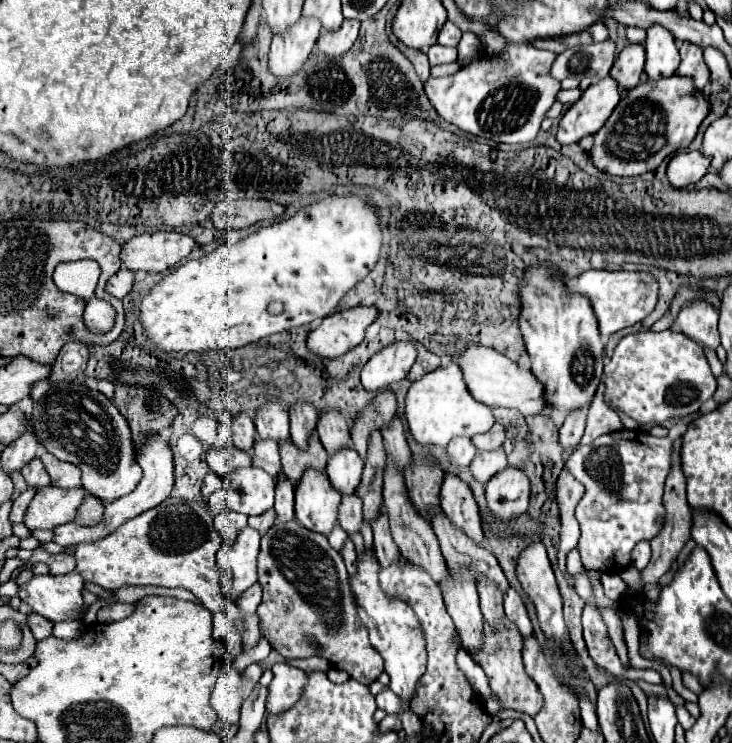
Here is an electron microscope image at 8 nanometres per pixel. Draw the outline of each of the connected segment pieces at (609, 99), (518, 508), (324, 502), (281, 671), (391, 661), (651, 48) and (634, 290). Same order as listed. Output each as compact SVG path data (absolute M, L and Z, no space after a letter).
M610 76L588 86L582 98L576 104L572 104L562 116L556 134L558 142L574 144L580 142L584 136L596 134L610 118L618 102L620 102L620 92Z
M504 468L486 484L486 500L494 520L510 520L530 504L530 480L520 468Z
M308 468L294 486L296 520L308 530L330 534L338 520L340 494L330 484L328 474Z
M274 664L272 672L274 672L274 678L268 686L270 696L266 702L266 712L282 714L290 706L294 706L296 700L300 698L300 690L306 684L306 674L288 664Z
M364 550L356 560L356 568L358 568L358 572L356 572L356 576L350 578L350 586L354 592L358 618L362 620L362 624L368 630L370 644L384 658L384 666L390 676L390 690L396 692L400 698L404 698L410 704L414 688L416 688L416 680L420 678L420 674L424 674L424 666L426 666L424 632L420 628L420 622L418 622L414 610L406 602L388 598L382 592L380 580L378 580L380 564L378 564L374 552Z
M660 24L650 26L648 38L644 42L646 48L646 66L644 72L650 80L668 78L676 72L676 66L680 64L680 54L674 44L674 36Z
M588 270L568 282L572 292L588 294L596 318L600 324L600 334L608 338L610 334L622 330L624 326L634 326L642 322L658 302L658 280L650 272L628 272L628 270Z

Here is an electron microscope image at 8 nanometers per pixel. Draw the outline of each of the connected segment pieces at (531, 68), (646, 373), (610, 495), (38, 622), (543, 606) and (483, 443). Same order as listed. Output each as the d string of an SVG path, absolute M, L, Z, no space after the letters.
M508 42L500 56L486 54L462 66L452 76L430 76L424 82L424 90L436 112L460 130L494 142L524 144L536 138L546 112L560 92L560 82L550 76L554 60L554 52Z
M678 330L664 332L636 332L622 338L614 350L614 356L604 366L606 376L606 404L624 410L638 424L660 424L672 416L686 416L698 412L698 408L716 392L716 378L706 362L704 350L680 334Z
M618 430L610 434L598 436L592 444L580 446L568 460L568 470L580 480L586 488L586 494L576 506L576 520L580 522L580 558L584 568L620 574L624 568L630 566L630 552L640 540L652 540L660 532L664 520L664 506L660 502L664 494L664 480L670 472L670 454L672 454L672 440L656 438L644 430Z
M34 612L28 614L28 626L30 626L30 630L32 630L32 634L34 634L36 640L52 636L52 622L46 620L40 614L34 614Z
M534 540L528 544L528 548L520 554L518 558L518 580L524 588L524 592L530 596L530 600L534 602L536 610L538 610L538 618L540 618L540 627L546 634L552 634L552 638L556 644L566 638L567 627L563 618L563 603L556 578L554 578L554 570L550 566L550 560L546 556L546 548L542 542Z
M496 422L488 432L484 434L476 434L472 438L472 442L476 444L478 450L496 450L504 444L504 438L506 438L506 430L500 422Z

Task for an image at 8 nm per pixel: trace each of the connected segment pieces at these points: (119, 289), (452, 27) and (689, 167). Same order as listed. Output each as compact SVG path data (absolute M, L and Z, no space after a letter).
M120 268L108 282L106 282L106 290L108 294L112 294L114 298L124 298L124 294L128 294L132 290L134 284L134 272L130 272L128 268Z
M448 20L448 22L442 26L440 34L438 34L438 44L442 44L442 46L458 46L460 36L462 36L460 28L458 28L454 22Z
M680 152L668 162L668 180L674 188L688 188L696 184L710 168L710 158L702 152Z

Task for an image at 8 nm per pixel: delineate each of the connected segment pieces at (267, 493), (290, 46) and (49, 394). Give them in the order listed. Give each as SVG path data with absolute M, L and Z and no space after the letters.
M236 468L226 488L226 504L246 516L262 514L274 506L274 486L274 478L260 468Z
M300 16L284 34L276 34L270 48L272 74L280 78L296 74L296 70L300 70L300 66L308 60L320 36L320 28L322 26L316 18Z
M48 378L32 384L30 398L34 402L30 420L34 424L36 438L42 442L46 452L58 460L80 466L82 486L88 494L106 504L126 496L138 486L142 470L136 464L130 426L110 398L98 390L86 388L78 380L50 382Z

